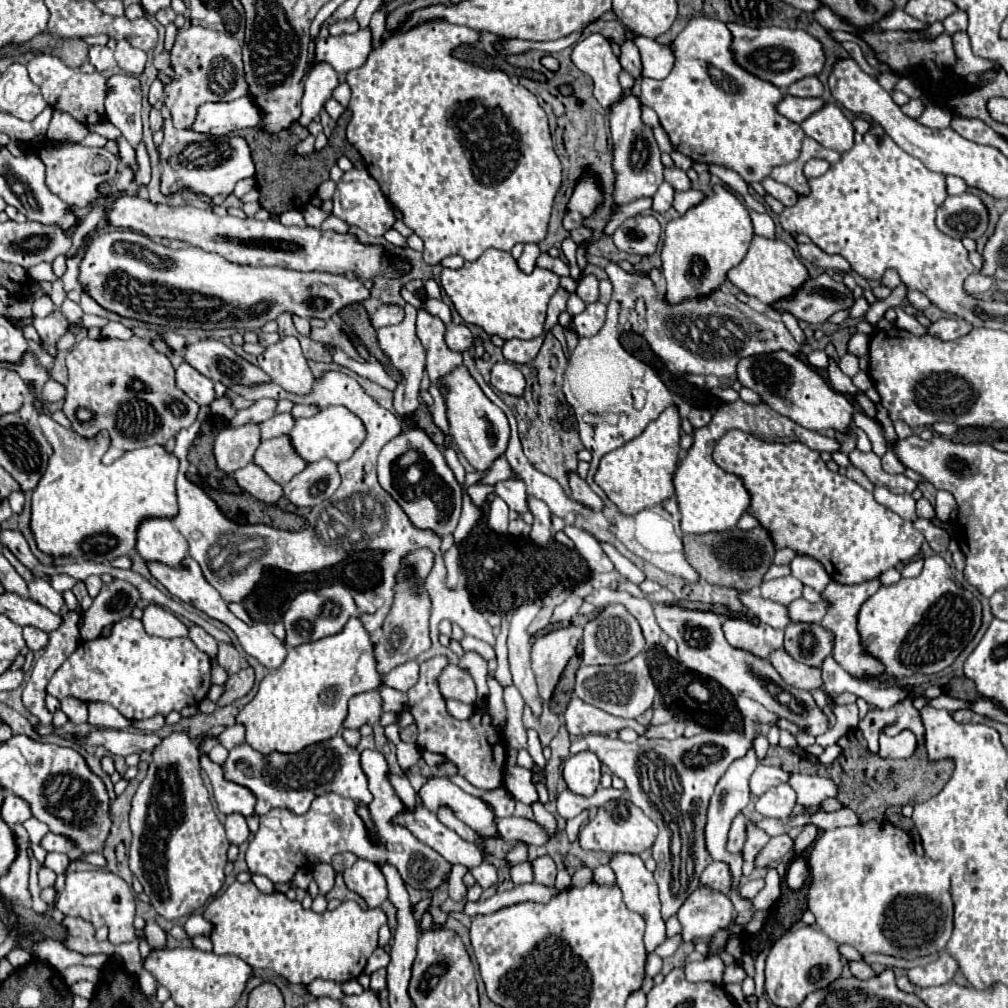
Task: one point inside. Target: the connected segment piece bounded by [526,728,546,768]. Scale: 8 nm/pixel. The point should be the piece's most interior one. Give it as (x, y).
(534, 747)

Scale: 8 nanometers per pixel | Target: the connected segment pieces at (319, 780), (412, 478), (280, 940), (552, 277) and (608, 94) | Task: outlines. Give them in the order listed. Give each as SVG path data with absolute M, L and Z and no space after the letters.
M340 734L326 742L306 746L296 754L260 754L244 742L228 752L222 770L226 780L248 788L256 796L254 816L262 816L272 808L286 808L300 816L308 812L314 798L326 792L336 792L344 798L362 802L366 802L366 796L372 796L372 792L368 790L368 778L360 766L360 752L348 746Z
M406 420L406 434L390 440L378 456L380 486L406 510L418 528L430 528L436 534L452 534L456 530L462 508L462 486L456 482L440 448L412 422Z
M232 882L222 896L214 898L206 910L204 918L212 924L210 940L213 944L213 952L217 955L235 955L242 958L252 968L268 968L276 974L284 976L292 984L310 984L316 978L334 980L334 982L346 982L352 978L358 978L366 966L368 956L378 946L378 930L382 924L386 924L386 914L380 908L368 908L362 910L356 902L342 902L336 910L326 910L322 914L316 914L312 910L304 910L298 900L290 900L280 890L274 890L270 894L260 892L254 882L240 884Z
M486 250L482 258L464 262L460 270L444 268L440 284L464 322L476 324L488 334L500 336L502 340L530 340L544 334L546 306L550 296L560 286L560 276L544 268L536 268L532 274L524 274L518 270L518 264L510 252Z
M590 34L574 46L572 62L588 76L594 78L594 96L604 110L610 110L622 98L618 74L622 66L612 52L610 42L602 34Z

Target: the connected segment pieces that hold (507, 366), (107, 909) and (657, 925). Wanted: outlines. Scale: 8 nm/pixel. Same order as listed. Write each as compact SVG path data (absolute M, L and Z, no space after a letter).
M496 362L490 372L490 386L498 388L500 392L518 396L522 394L526 382L522 372L512 362Z
M86 870L86 872L70 872L66 878L66 888L60 894L56 908L66 916L80 916L88 922L94 922L96 928L108 926L112 944L132 942L136 938L134 922L136 916L135 895L132 888L116 874L108 870Z
M612 854L610 866L612 866L614 874L616 874L618 886L624 892L624 904L644 918L644 922L646 922L646 934L644 934L643 938L644 944L646 944L648 952L654 952L654 948L666 940L666 922L664 922L664 918L660 914L658 886L656 886L656 880L654 880L652 872L648 872L644 862L642 862L642 858L634 856L634 854Z

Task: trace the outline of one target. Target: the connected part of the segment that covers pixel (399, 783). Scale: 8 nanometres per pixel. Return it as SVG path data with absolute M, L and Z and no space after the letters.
M388 772L388 782L394 786L398 798L400 798L406 806L414 806L414 804L416 804L416 790L410 786L410 782L408 782L406 776L398 776L398 774Z

